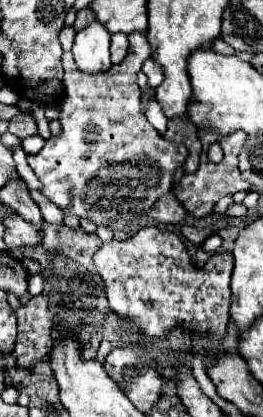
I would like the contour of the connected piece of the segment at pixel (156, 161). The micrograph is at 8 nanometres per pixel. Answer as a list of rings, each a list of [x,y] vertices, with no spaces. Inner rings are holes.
[[[70,52],[62,54],[62,64],[66,90],[60,114],[62,132],[58,136],[50,136],[46,146],[38,154],[30,154],[26,160],[36,178],[42,182],[42,194],[64,214],[90,216],[88,220],[92,220],[96,226],[108,226],[114,232],[124,230],[130,222],[144,218],[144,212],[150,210],[160,196],[172,192],[174,174],[186,158],[186,146],[168,142],[148,122],[142,110],[140,88],[136,84],[140,64],[136,64],[132,56],[126,56],[120,64],[114,64],[110,72],[100,76],[82,76],[76,70]]]

